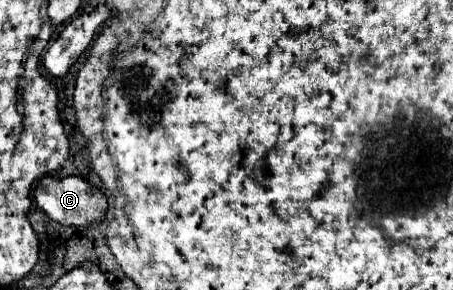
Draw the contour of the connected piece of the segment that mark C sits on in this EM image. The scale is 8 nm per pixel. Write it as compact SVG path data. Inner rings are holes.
M45 175L39 185L33 191L35 203L39 205L39 209L43 209L53 221L61 223L61 225L89 225L89 223L97 223L105 217L107 211L107 199L105 195L95 189L87 179L83 177L53 177L53 175Z

